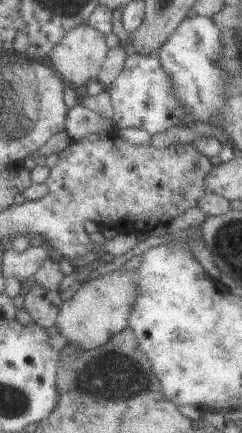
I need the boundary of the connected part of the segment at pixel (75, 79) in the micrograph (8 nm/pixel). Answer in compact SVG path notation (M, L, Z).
M85 23L65 33L48 51L46 61L66 85L72 88L81 87L81 85L85 85L89 80L95 80L107 50L104 35Z

